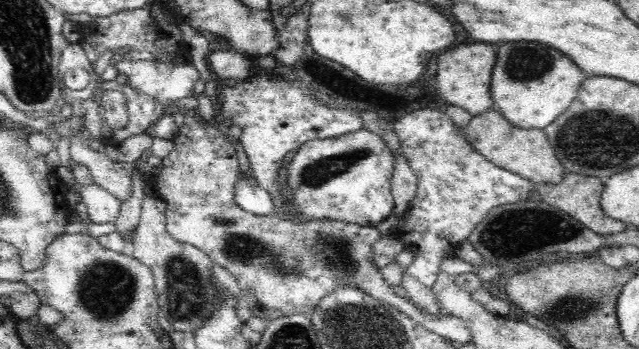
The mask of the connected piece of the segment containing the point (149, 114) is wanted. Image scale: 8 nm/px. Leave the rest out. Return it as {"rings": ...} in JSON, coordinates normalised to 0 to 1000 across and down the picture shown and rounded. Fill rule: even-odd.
{"rings":[[[182,226],[155,241],[147,258],[142,284],[152,298],[156,298],[161,266],[169,258],[189,261],[189,266],[196,269],[202,338],[200,355],[196,364],[172,367],[164,355],[160,332],[160,352],[164,367],[160,393],[164,407],[171,404],[171,413],[180,415],[208,387],[236,375],[241,355],[263,318],[255,298],[249,298],[236,275],[230,275],[227,266],[218,266],[197,241],[186,241]]]}

